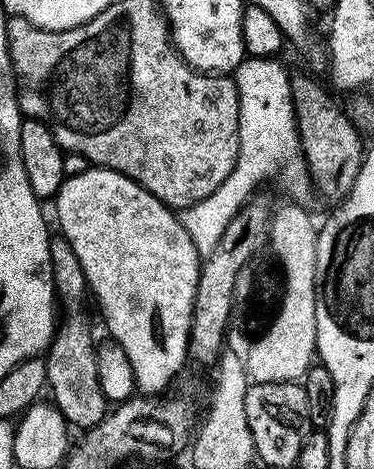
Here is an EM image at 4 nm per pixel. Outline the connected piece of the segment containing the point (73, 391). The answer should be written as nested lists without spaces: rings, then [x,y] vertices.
[[[64,238],[50,241],[50,263],[54,265],[54,294],[59,305],[62,304],[72,315],[57,325],[54,338],[45,353],[46,380],[49,392],[52,392],[53,403],[62,411],[71,425],[78,428],[90,428],[103,423],[108,416],[108,401],[102,389],[102,378],[98,370],[98,349],[96,339],[90,333],[86,320],[78,316],[82,312],[82,299],[88,296],[86,275]]]

